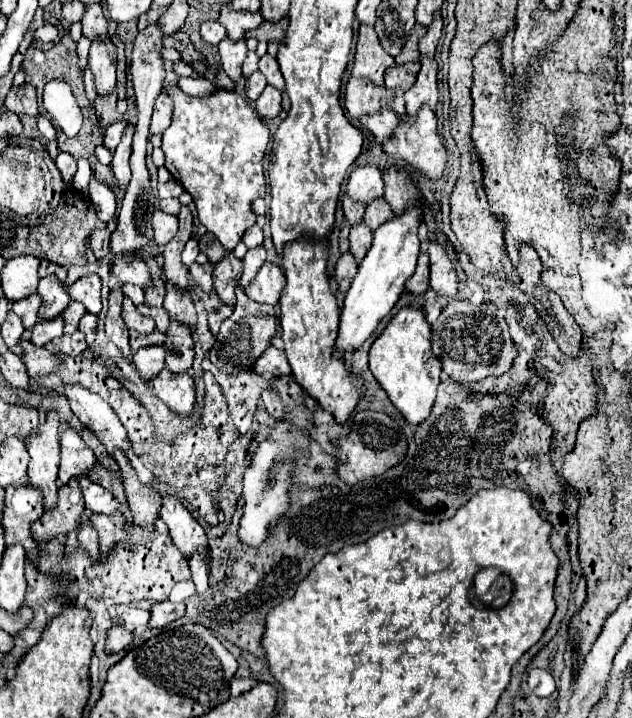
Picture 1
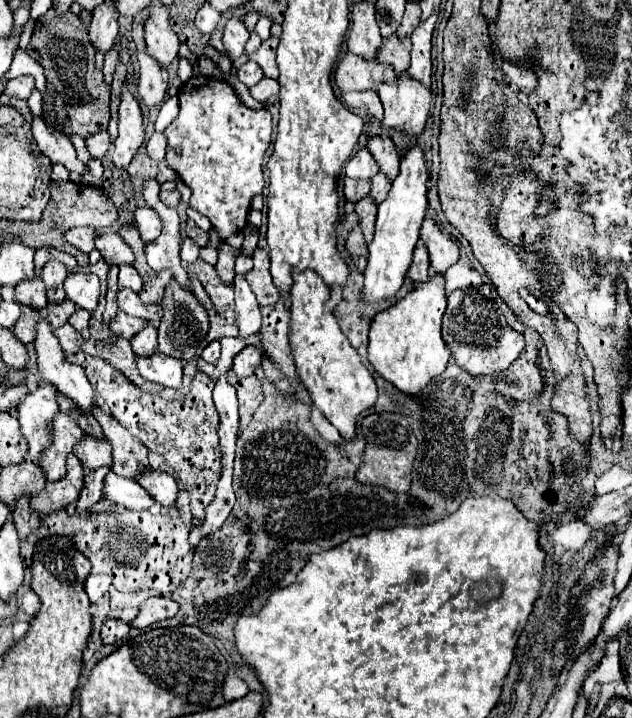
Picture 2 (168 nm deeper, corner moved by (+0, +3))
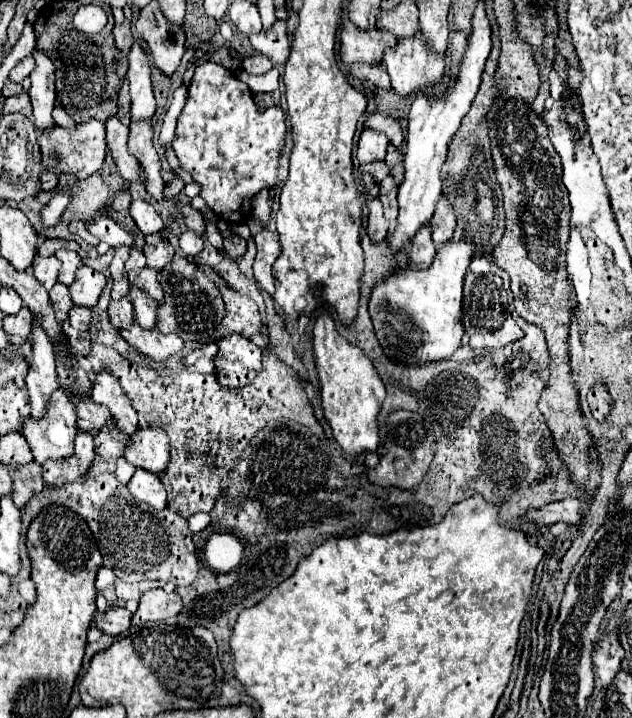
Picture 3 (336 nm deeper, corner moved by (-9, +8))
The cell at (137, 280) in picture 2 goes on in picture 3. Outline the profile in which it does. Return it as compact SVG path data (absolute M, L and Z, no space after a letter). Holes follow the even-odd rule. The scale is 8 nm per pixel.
M131 248L131 256L127 260L127 270L133 270L133 268L143 268L145 266L145 254L137 248Z

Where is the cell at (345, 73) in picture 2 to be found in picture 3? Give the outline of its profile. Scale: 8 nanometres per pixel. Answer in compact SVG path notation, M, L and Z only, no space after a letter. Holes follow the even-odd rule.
M345 20L341 24L341 48L339 56L345 64L345 68L351 68L355 62L365 64L379 64L383 58L383 50L387 46L395 46L397 38L393 32L381 32L381 28L355 28L351 20Z

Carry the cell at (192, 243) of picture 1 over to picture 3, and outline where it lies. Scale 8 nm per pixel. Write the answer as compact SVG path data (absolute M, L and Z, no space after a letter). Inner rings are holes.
M187 230L179 236L179 248L183 250L183 254L187 256L195 256L203 250L203 240L199 234L195 234L193 230Z

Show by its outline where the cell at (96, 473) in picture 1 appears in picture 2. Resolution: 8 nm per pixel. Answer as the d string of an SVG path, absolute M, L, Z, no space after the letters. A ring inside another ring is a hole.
M86 435L84 441L74 447L74 453L82 461L82 467L86 471L100 469L100 467L112 467L112 445L108 445L106 439L100 441L100 439Z

